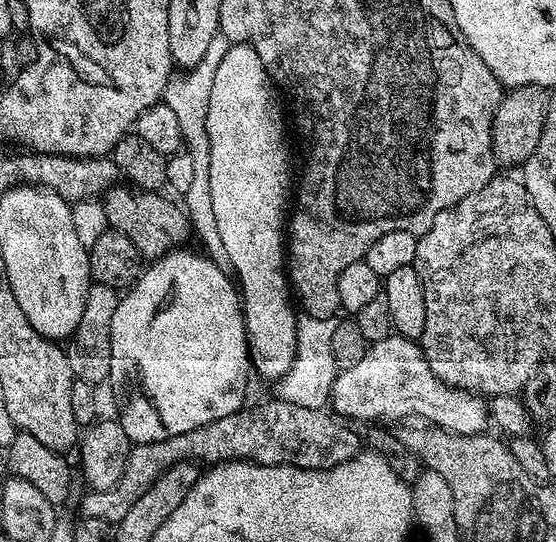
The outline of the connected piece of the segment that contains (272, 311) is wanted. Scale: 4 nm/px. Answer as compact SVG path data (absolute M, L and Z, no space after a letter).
M231 44L214 75L208 102L207 126L211 143L211 213L223 247L223 256L235 267L234 275L241 293L243 324L247 327L249 359L256 373L259 371L265 379L275 382L291 371L295 360L297 321L295 322L295 312L291 309L293 296L289 291L289 276L285 271L285 213L289 208L287 148L283 145L283 128L275 117L271 92L273 93L271 78L264 70L261 58L257 58L257 52L247 44Z

